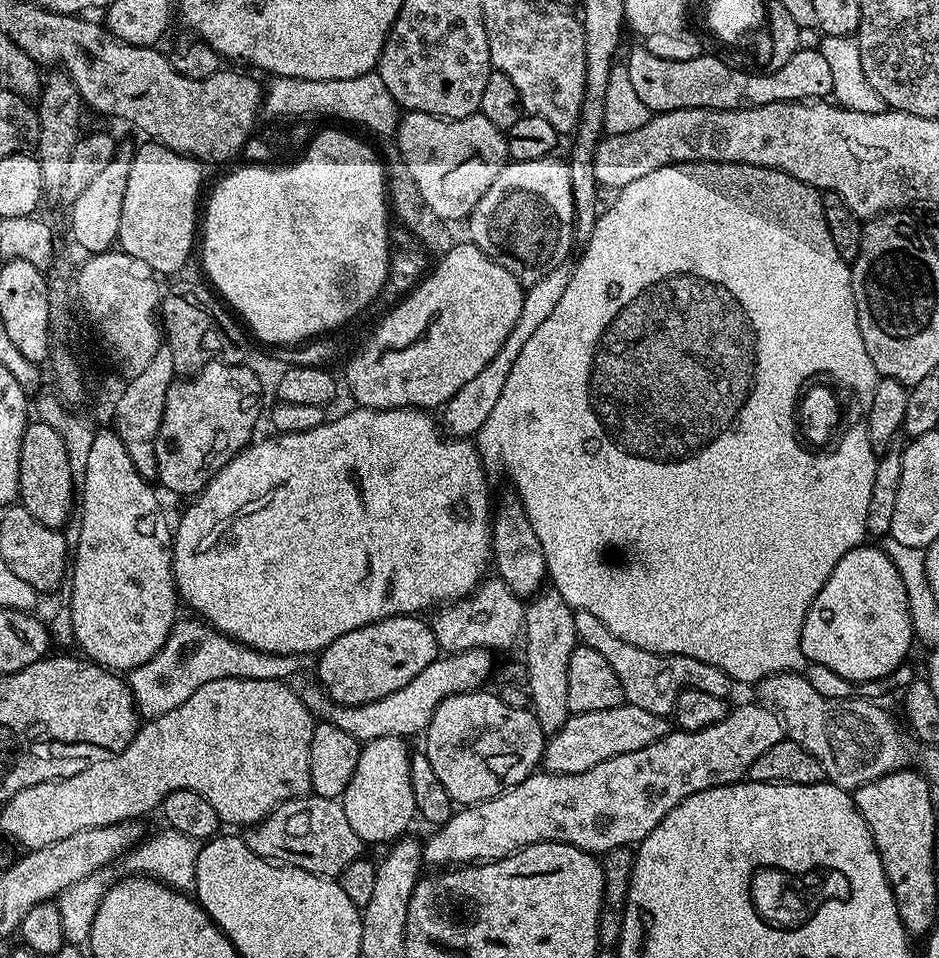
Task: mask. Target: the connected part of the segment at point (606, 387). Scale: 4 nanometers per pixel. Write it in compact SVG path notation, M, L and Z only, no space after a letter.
M701 162L701 163L698 163L698 164L671 164L671 165L670 165L670 166L662 166L662 167L661 167L661 168L659 168L659 169L658 169L658 170L653 170L653 171L652 171L652 172L651 172L651 173L650 173L650 174L645 174L645 176L644 176L644 177L643 177L643 178L638 178L638 179L637 179L637 180L635 180L635 181L634 181L634 182L630 182L630 186L626 186L626 187L625 187L625 188L621 188L621 189L619 189L619 191L617 191L617 192L616 192L616 193L615 193L615 196L616 196L616 201L614 201L614 202L613 202L613 204L612 204L612 205L610 205L610 206L609 206L609 208L608 208L608 209L606 209L606 210L605 210L605 212L604 212L604 209L603 209L603 211L601 211L601 212L600 212L600 213L599 213L599 215L597 215L597 217L596 217L596 225L595 225L595 226L594 226L594 234L593 234L593 235L592 235L592 236L591 236L591 237L590 237L590 238L589 238L589 239L588 239L588 242L587 242L587 244L585 244L585 245L583 245L583 248L582 248L582 251L581 251L581 252L584 252L584 253L582 253L582 254L581 254L581 256L580 256L580 261L578 261L578 262L577 262L577 264L576 264L576 269L575 269L575 268L574 268L574 267L573 267L573 268L572 268L572 269L571 269L571 272L570 272L570 275L569 275L569 277L568 277L568 285L567 285L567 286L566 286L566 291L564 291L564 293L563 293L563 294L562 294L562 299L560 299L560 300L559 300L559 301L558 301L558 306L554 306L554 311L553 311L553 312L551 312L551 313L550 313L550 318L546 318L546 322L542 322L542 326L541 326L541 327L540 327L540 328L539 328L539 329L538 329L538 330L534 330L534 334L533 334L533 335L532 335L532 336L531 336L531 337L530 337L530 338L529 338L529 339L528 339L528 340L527 340L527 342L526 342L526 346L525 346L525 347L524 347L524 352L523 352L523 353L522 353L522 354L518 354L518 362L514 362L514 370L510 370L510 378L506 378L506 386L502 386L502 398L498 398L498 402L497 402L497 403L496 403L496 404L495 404L495 406L494 406L494 410L493 410L493 412L491 412L491 413L490 413L490 418L486 418L486 422L485 422L485 423L484 423L484 425L483 425L483 426L482 426L482 430L481 430L481 431L480 431L480 432L477 432L477 433L476 433L476 435L475 435L475 437L474 437L474 443L475 443L475 445L476 445L476 450L477 450L477 452L479 452L479 453L480 453L480 458L481 458L481 460L483 460L483 461L484 461L484 463L485 463L485 465L487 465L487 467L488 467L488 468L489 468L489 469L492 469L492 468L504 468L504 472L505 472L505 474L506 474L506 475L508 475L508 476L509 476L509 478L510 478L510 479L512 479L512 480L509 480L509 481L510 481L510 484L511 484L511 487L513 487L513 488L515 488L515 490L516 490L516 493L518 493L518 495L519 495L519 496L520 496L520 501L521 501L521 502L522 502L522 506L523 506L523 507L524 507L524 509L525 509L525 510L526 510L526 518L527 518L527 519L528 519L528 521L529 521L529 522L530 522L530 526L534 526L534 534L538 534L538 542L542 542L542 554L543 554L543 555L544 555L544 557L545 557L545 558L546 558L546 566L547 566L547 567L548 567L548 575L547 575L547 579L548 579L548 580L549 580L549 581L550 581L550 584L551 584L551 587L554 587L554 588L556 588L556 589L557 589L557 590L558 590L558 594L562 594L562 598L563 598L563 599L564 599L564 601L566 601L566 602L567 602L567 604L568 604L568 605L570 605L570 607L571 607L571 608L573 608L573 610L575 610L575 611L576 611L576 612L589 612L589 613L590 613L590 614L594 614L594 618L598 618L598 622L602 622L602 626L606 626L606 630L610 630L610 634L614 634L614 635L615 635L615 636L617 636L617 637L618 637L618 638L622 638L622 642L630 642L630 646L638 646L638 650L650 650L650 651L651 651L651 652L653 652L653 653L654 653L654 654L682 654L682 655L683 655L683 656L685 656L685 657L686 657L686 658L698 658L698 662L710 662L710 666L718 666L718 670L722 670L722 671L723 671L723 672L725 672L725 674L726 674L726 675L728 675L728 677L730 677L730 678L731 678L731 680L732 680L732 681L734 681L734 682L739 682L739 683L740 683L740 680L741 680L741 682L742 682L742 683L744 683L744 684L749 684L749 686L754 686L754 685L756 685L756 684L758 684L758 683L759 683L759 682L760 682L760 681L762 681L762 680L765 680L765 678L766 678L766 677L768 677L768 676L773 676L773 675L774 675L774 674L778 674L778 673L779 673L779 672L800 672L800 671L801 671L801 669L803 669L803 667L805 667L805 664L806 664L806 661L805 661L805 658L804 658L804 655L803 655L803 654L802 654L802 646L801 646L801 645L800 645L800 635L801 635L801 634L802 634L802 626L803 626L803 625L804 625L804 623L805 623L805 622L806 622L806 614L807 614L807 613L808 613L808 611L809 611L809 610L810 610L810 606L811 606L811 605L812 605L812 603L813 603L813 602L814 602L814 598L818 598L818 590L822 590L822 586L826 586L826 578L830 578L830 574L831 574L831 573L832 573L832 571L833 571L833 570L834 570L834 566L838 566L838 562L842 562L842 558L846 558L846 554L847 554L847 553L848 553L848 552L849 552L849 551L850 551L850 550L854 550L854 549L855 549L855 548L859 548L859 547L861 547L861 545L863 545L863 544L864 544L864 543L865 543L865 540L866 540L866 537L867 537L867 536L868 536L868 511L869 511L869 510L870 510L870 490L874 490L874 474L875 474L875 473L876 473L876 461L877 461L877 459L878 459L878 456L868 456L868 452L869 452L869 451L870 451L870 449L872 449L872 448L873 448L873 447L874 447L874 444L864 444L864 436L860 436L860 432L852 432L852 440L844 440L844 452L836 452L836 456L832 456L832 460L808 460L808 456L804 456L804 452L800 452L800 448L796 448L796 440L792 440L792 404L796 404L796 400L795 400L795 398L794 398L794 397L796 397L796 388L800 388L800 380L804 380L804 376L808 376L808 372L816 372L816 368L828 368L828 372L836 372L836 376L840 376L840 380L848 380L848 384L856 384L856 388L860 388L860 392L868 392L868 388L878 388L878 373L877 373L877 370L876 370L876 367L875 367L875 366L874 366L874 362L870 362L870 354L866 354L866 342L862 342L862 330L858 330L858 314L857 314L857 313L856 313L856 303L855 303L855 302L854 302L854 294L853 294L853 293L852 293L852 270L851 270L851 267L850 267L850 264L849 264L849 261L847 261L847 260L844 260L844 259L843 259L843 258L842 258L842 254L838 254L838 249L837 249L837 248L835 248L835 247L834 247L834 241L833 241L833 240L831 240L831 239L830 239L830 230L829 230L829 229L828 229L828 227L827 227L827 226L826 226L826 214L825 214L825 213L824 213L824 202L823 202L823 199L822 199L822 196L821 196L821 193L820 193L820 192L819 192L819 191L817 191L817 189L815 189L815 188L810 188L810 187L808 187L808 185L806 185L806 184L804 184L804 183L802 183L802 181L801 181L801 180L799 180L799 179L798 179L798 178L794 178L794 177L793 177L793 176L791 176L791 175L790 175L790 174L786 174L786 173L785 173L785 172L779 172L779 171L778 171L778 170L774 170L774 169L773 169L773 168L759 168L759 167L758 167L758 166L750 166L750 165L749 165L749 164L705 164L705 163L703 163L703 162Z

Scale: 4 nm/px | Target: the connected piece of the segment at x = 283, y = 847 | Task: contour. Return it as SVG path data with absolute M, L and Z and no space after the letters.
M315 794L295 796L292 800L282 802L268 813L265 820L251 825L245 832L248 833L243 833L244 843L264 860L329 878L339 877L366 851L364 841L354 834L354 830L350 830L343 803Z

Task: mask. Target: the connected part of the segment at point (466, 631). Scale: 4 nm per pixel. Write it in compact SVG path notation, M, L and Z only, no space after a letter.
M492 578L487 582L482 582L479 587L464 597L462 600L449 602L435 613L436 617L431 617L430 623L437 644L445 653L465 652L471 648L486 648L497 650L496 648L508 648L512 643L517 643L522 632L522 600L515 596L499 578Z

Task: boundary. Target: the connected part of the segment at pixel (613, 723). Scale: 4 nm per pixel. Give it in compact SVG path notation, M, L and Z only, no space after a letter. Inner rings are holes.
M627 702L610 710L577 712L569 716L562 730L547 737L542 768L554 774L582 774L582 770L590 770L598 766L598 762L606 762L606 758L642 750L650 746L650 742L658 742L667 736L669 731L669 717L650 714L650 710L641 710Z

